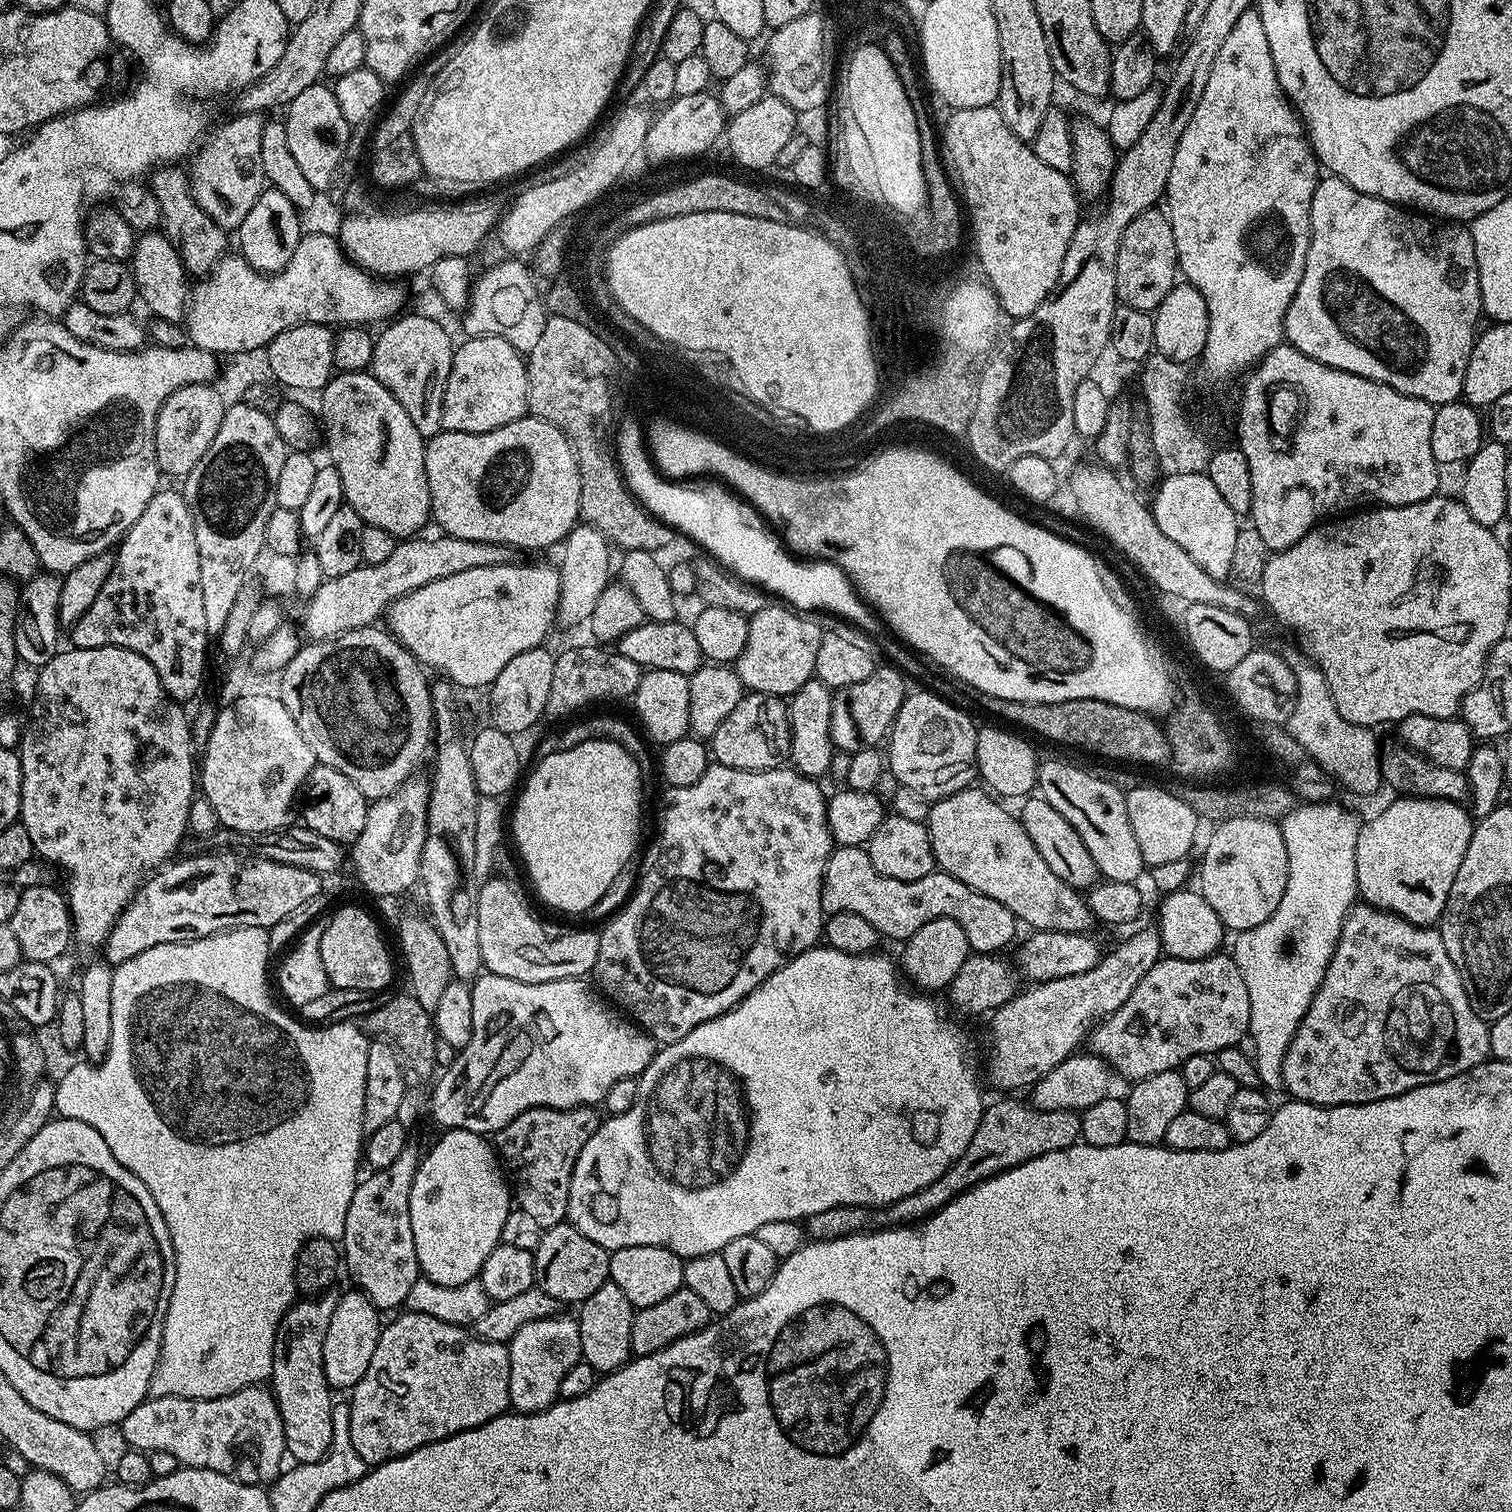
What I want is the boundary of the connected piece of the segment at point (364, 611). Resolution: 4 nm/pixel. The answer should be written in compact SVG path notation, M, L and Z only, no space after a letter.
M452 534L456 536L436 536L433 540L420 540L421 538L404 538L396 543L394 546L394 550L391 551L390 558L387 558L386 562L381 562L378 565L368 565L361 563L359 568L355 568L354 570L350 570L350 574L342 574L338 578L334 578L333 580L325 579L323 584L318 586L318 590L313 594L313 596L307 597L306 603L308 604L304 608L304 632L303 635L307 637L309 641L313 640L329 640L330 638L334 638L335 636L340 636L343 632L349 632L350 630L354 630L355 628L366 628L377 623L376 620L385 615L385 612L388 609L389 604L392 604L398 598L402 598L406 594L410 594L414 590L418 590L422 586L426 586L430 582L434 582L438 578L450 578L450 574L458 574L462 570L474 570L478 566L486 566L487 564L507 564L509 561L513 559L512 552L513 549L509 547L508 544L494 544L485 539L482 540L467 540L465 536L462 534Z

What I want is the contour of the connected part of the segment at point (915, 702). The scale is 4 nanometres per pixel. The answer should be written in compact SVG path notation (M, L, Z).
M932 690L905 695L886 737L886 768L890 776L927 802L935 802L963 788L973 787L978 776L977 725L972 725L971 718L954 705L951 699Z

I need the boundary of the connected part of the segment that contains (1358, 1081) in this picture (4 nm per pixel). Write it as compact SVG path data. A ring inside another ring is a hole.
M1363 902L1353 903L1348 909L1346 918L1342 922L1340 937L1336 942L1336 949L1326 966L1326 972L1290 1046L1286 1050L1286 1058L1282 1062L1283 1091L1288 1091L1293 1101L1306 1104L1331 1106L1334 1104L1369 1104L1375 1100L1385 1100L1397 1096L1411 1088L1433 1084L1451 1076L1462 1074L1474 1066L1485 1063L1490 1056L1489 1021L1478 1018L1466 998L1466 990L1462 986L1462 978L1450 958L1446 954L1446 942L1442 942L1442 934L1435 927L1423 924L1411 924L1401 916L1394 916L1375 908L1373 904Z

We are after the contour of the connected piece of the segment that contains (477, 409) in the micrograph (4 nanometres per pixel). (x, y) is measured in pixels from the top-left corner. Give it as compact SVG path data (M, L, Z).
M473 336L452 354L452 369L442 398L445 432L489 432L519 420L528 412L528 365L506 338Z

